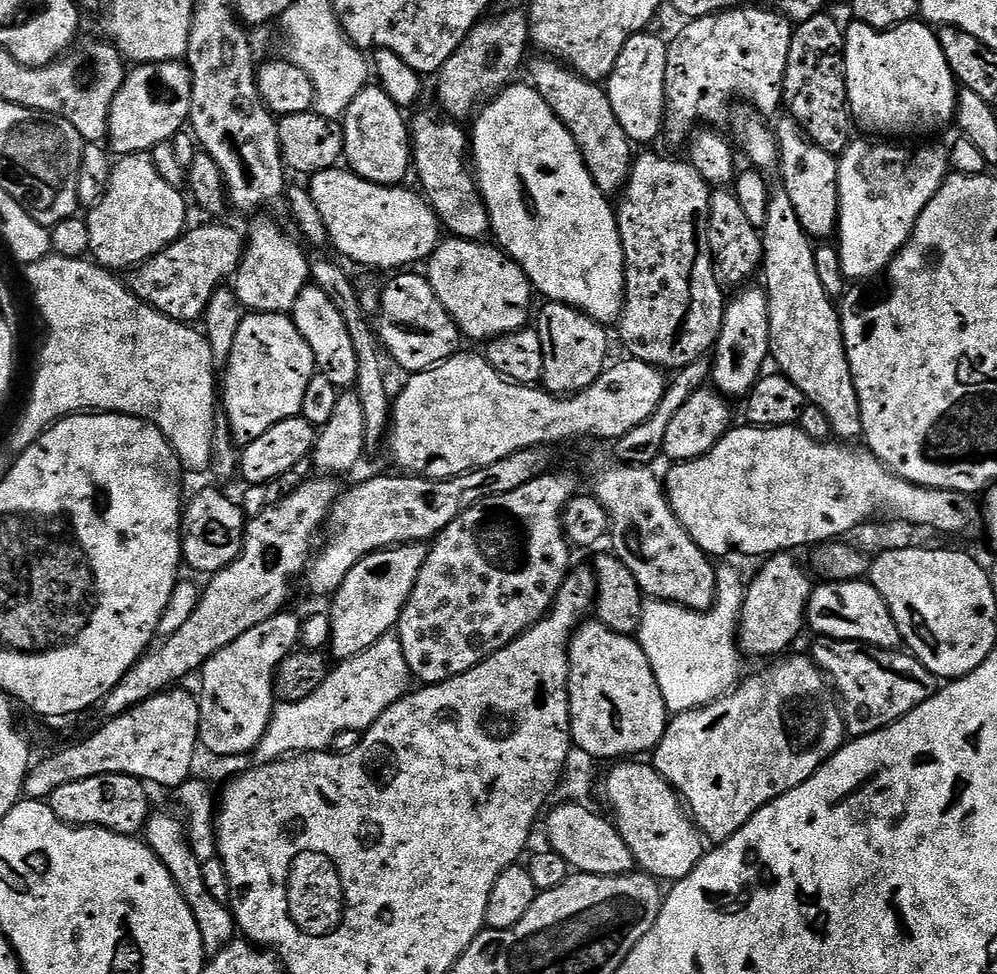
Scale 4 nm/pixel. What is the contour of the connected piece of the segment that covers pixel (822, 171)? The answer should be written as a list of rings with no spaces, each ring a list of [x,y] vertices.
[[[784,114],[780,118],[776,128],[774,126],[781,180],[779,183],[790,198],[790,206],[794,206],[794,214],[798,214],[798,222],[802,224],[804,233],[812,237],[813,241],[827,241],[837,235],[840,221],[838,186],[836,185],[840,166],[837,157],[811,144],[792,116]]]

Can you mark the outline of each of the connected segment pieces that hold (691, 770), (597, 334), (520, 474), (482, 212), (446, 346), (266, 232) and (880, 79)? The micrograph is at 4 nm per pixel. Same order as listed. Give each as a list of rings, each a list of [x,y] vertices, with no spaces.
[[[788,654],[783,658],[777,659],[773,663],[777,663],[773,668],[768,668],[765,672],[760,672],[757,676],[750,677],[749,680],[748,677],[741,679],[740,683],[728,695],[714,701],[713,704],[708,704],[704,708],[695,708],[692,712],[675,713],[669,719],[666,730],[658,742],[658,746],[651,753],[650,763],[652,767],[676,791],[676,795],[686,805],[687,811],[690,813],[696,827],[700,829],[701,833],[709,841],[723,842],[729,840],[755,812],[762,810],[762,806],[766,806],[774,798],[778,798],[782,794],[802,786],[802,782],[806,782],[806,778],[810,778],[817,772],[838,751],[841,744],[845,743],[844,719],[840,717],[840,706],[833,689],[830,687],[829,681],[812,660],[811,655],[792,655]]]
[[[548,302],[543,306],[545,308],[540,313],[538,313],[539,311],[535,313],[534,327],[542,342],[542,387],[544,391],[551,392],[553,396],[570,396],[586,390],[604,373],[605,367],[609,363],[609,329],[598,323],[597,320],[591,320],[584,312],[579,312],[576,308],[565,304]]]
[[[547,447],[527,448],[521,452],[510,454],[510,458],[502,458],[502,462],[494,462],[494,466],[482,466],[473,472],[467,472],[461,476],[455,476],[449,480],[426,480],[422,476],[409,476],[407,474],[395,474],[396,476],[372,476],[361,484],[356,484],[348,493],[341,495],[332,506],[332,514],[326,521],[326,533],[328,541],[324,549],[317,551],[309,559],[303,573],[302,584],[305,584],[316,596],[331,598],[336,595],[342,586],[346,574],[358,566],[362,558],[366,558],[375,552],[382,552],[385,548],[394,548],[401,544],[419,544],[431,541],[439,536],[440,531],[454,518],[458,518],[470,506],[482,502],[486,498],[494,498],[498,494],[510,494],[510,490],[518,490],[526,482],[530,482],[535,476],[545,475],[548,468]]]
[[[420,112],[410,120],[410,164],[420,179],[419,191],[445,229],[462,240],[483,241],[489,235],[488,211],[470,167],[470,136],[443,115]]]
[[[408,270],[393,275],[393,280],[388,285],[383,285],[380,310],[374,320],[374,328],[383,351],[387,355],[389,352],[393,362],[398,367],[405,368],[405,373],[408,374],[424,372],[455,356],[458,351],[456,343],[461,343],[462,340],[459,328],[442,302],[438,302],[427,275],[415,276],[414,273],[415,271]]]
[[[256,220],[246,231],[244,256],[236,268],[234,295],[241,309],[248,312],[291,313],[298,294],[309,287],[310,260],[272,220]]]
[[[913,18],[907,24],[898,24],[887,30],[877,30],[859,22],[847,25],[844,28],[844,73],[848,111],[855,127],[857,124],[864,131],[861,133],[876,138],[928,136],[953,123],[958,95],[956,76],[946,62],[946,54],[942,54],[939,35],[919,19]]]

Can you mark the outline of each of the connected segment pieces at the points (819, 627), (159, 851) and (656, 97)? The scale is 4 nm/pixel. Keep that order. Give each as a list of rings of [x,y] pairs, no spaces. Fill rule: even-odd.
[[[864,578],[817,583],[810,594],[806,624],[816,631],[817,637],[829,636],[831,640],[853,640],[889,650],[899,649],[902,644],[900,631],[882,594]]]
[[[149,811],[148,820],[144,823],[142,839],[160,859],[162,866],[170,870],[170,878],[174,878],[182,898],[186,898],[186,906],[190,906],[194,914],[194,922],[198,922],[198,934],[202,934],[205,957],[211,958],[226,950],[226,946],[230,946],[238,936],[236,920],[232,917],[232,910],[227,904],[214,902],[214,898],[206,894],[206,882],[202,879],[200,869],[202,862],[192,853],[192,848],[188,845],[188,833],[181,817],[179,820],[168,812]]]
[[[652,30],[634,34],[622,46],[622,54],[618,54],[618,62],[614,62],[614,70],[608,75],[606,91],[610,98],[610,107],[614,109],[614,118],[618,118],[618,126],[626,130],[626,138],[636,146],[652,146],[656,139],[661,139],[664,131],[664,90],[666,88],[666,58],[668,44]]]

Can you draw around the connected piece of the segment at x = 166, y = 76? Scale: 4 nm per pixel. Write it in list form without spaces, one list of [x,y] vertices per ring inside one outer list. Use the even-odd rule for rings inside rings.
[[[168,60],[164,64],[135,65],[110,106],[107,147],[117,157],[151,153],[151,148],[175,141],[176,135],[185,131],[191,114],[192,74],[187,63]]]

